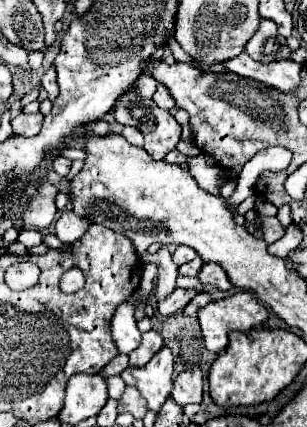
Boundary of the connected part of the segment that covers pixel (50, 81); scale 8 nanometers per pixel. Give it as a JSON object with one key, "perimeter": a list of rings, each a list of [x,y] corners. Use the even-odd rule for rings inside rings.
{"perimeter":[[[54,67],[48,69],[48,73],[42,77],[42,89],[48,91],[48,99],[54,101],[58,97],[58,83],[56,83],[56,71]]]}

